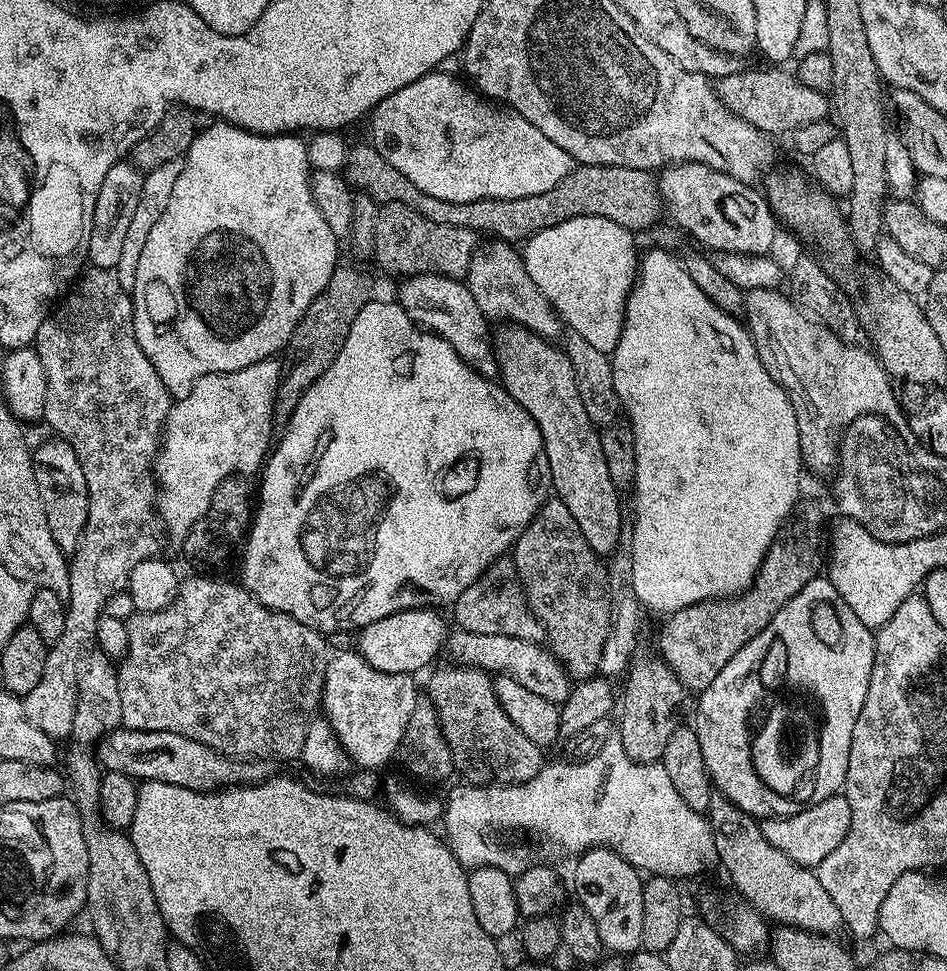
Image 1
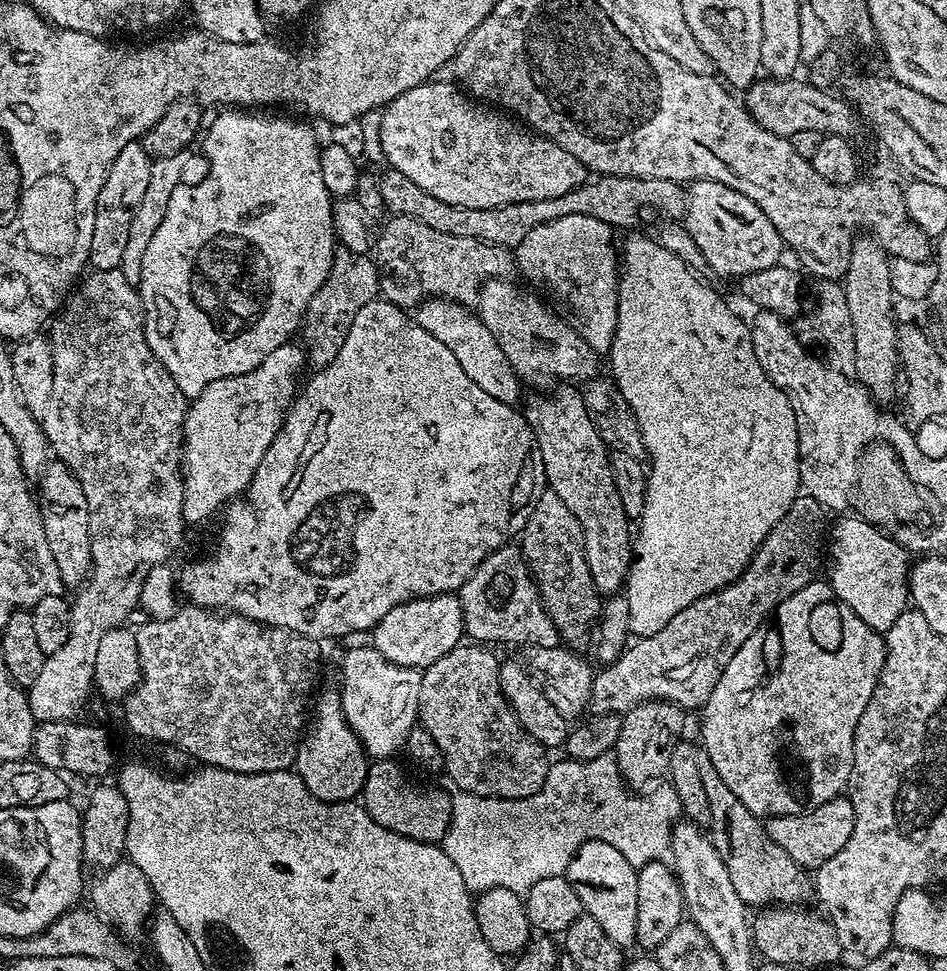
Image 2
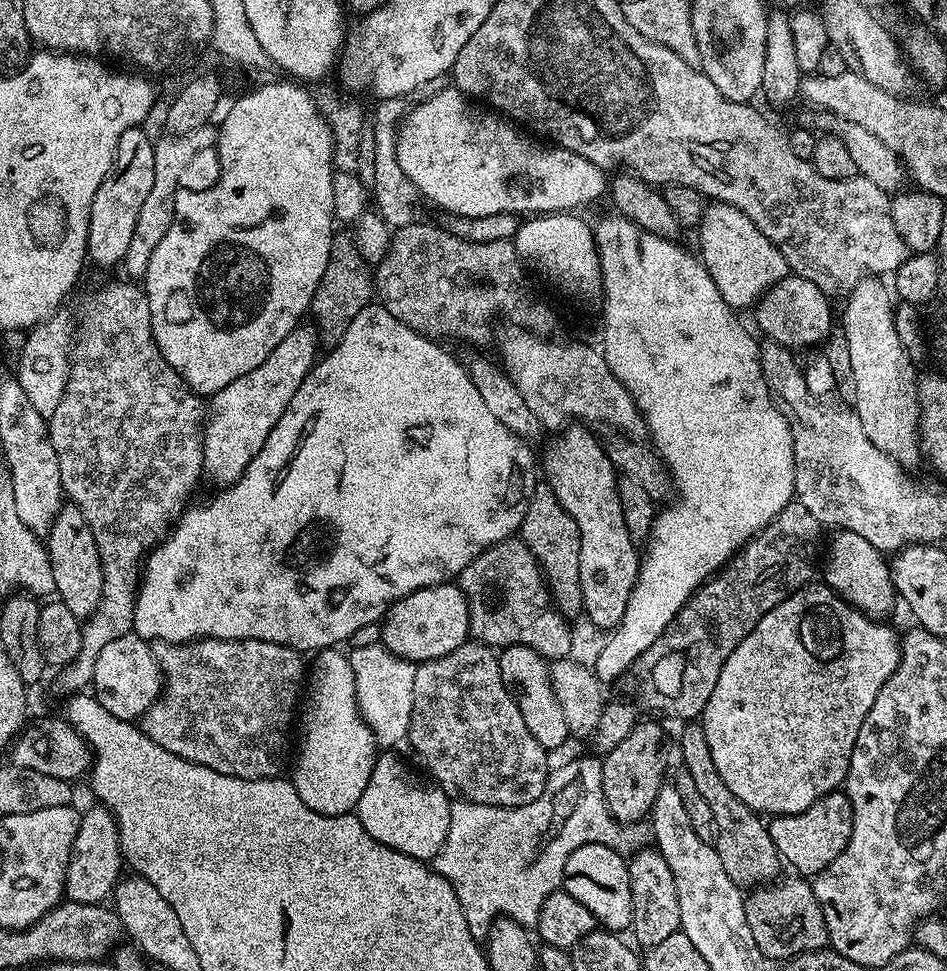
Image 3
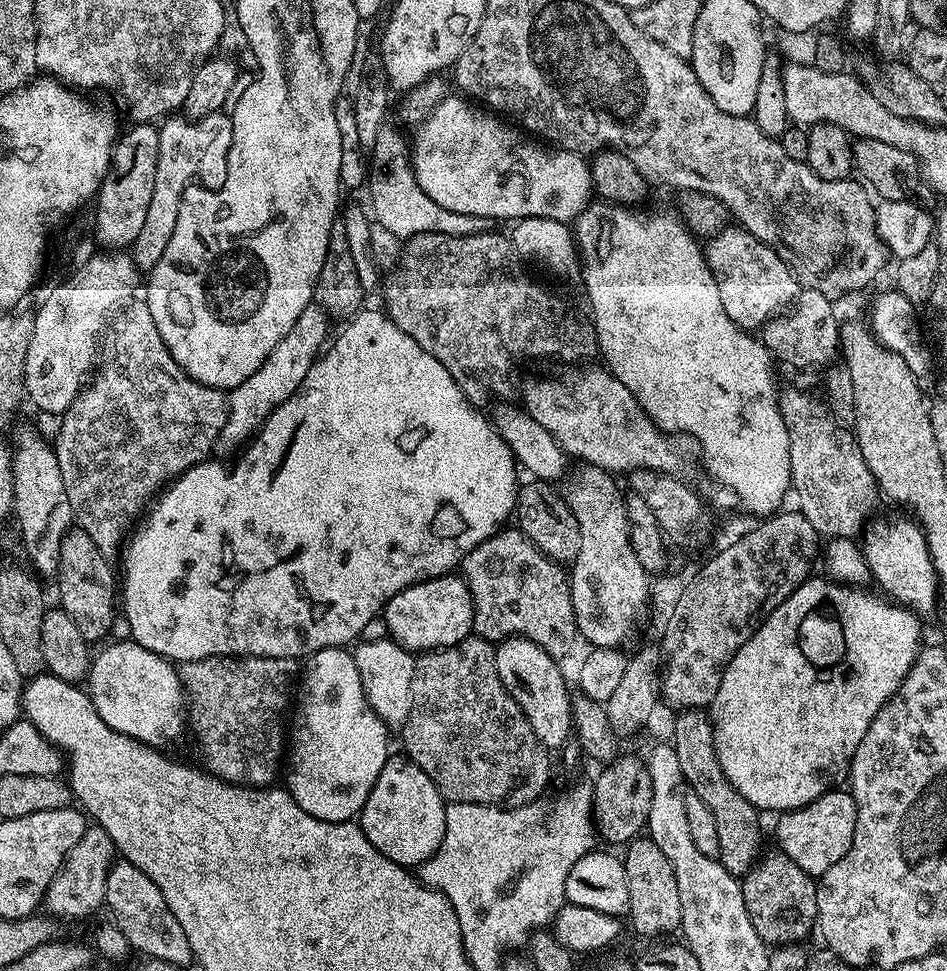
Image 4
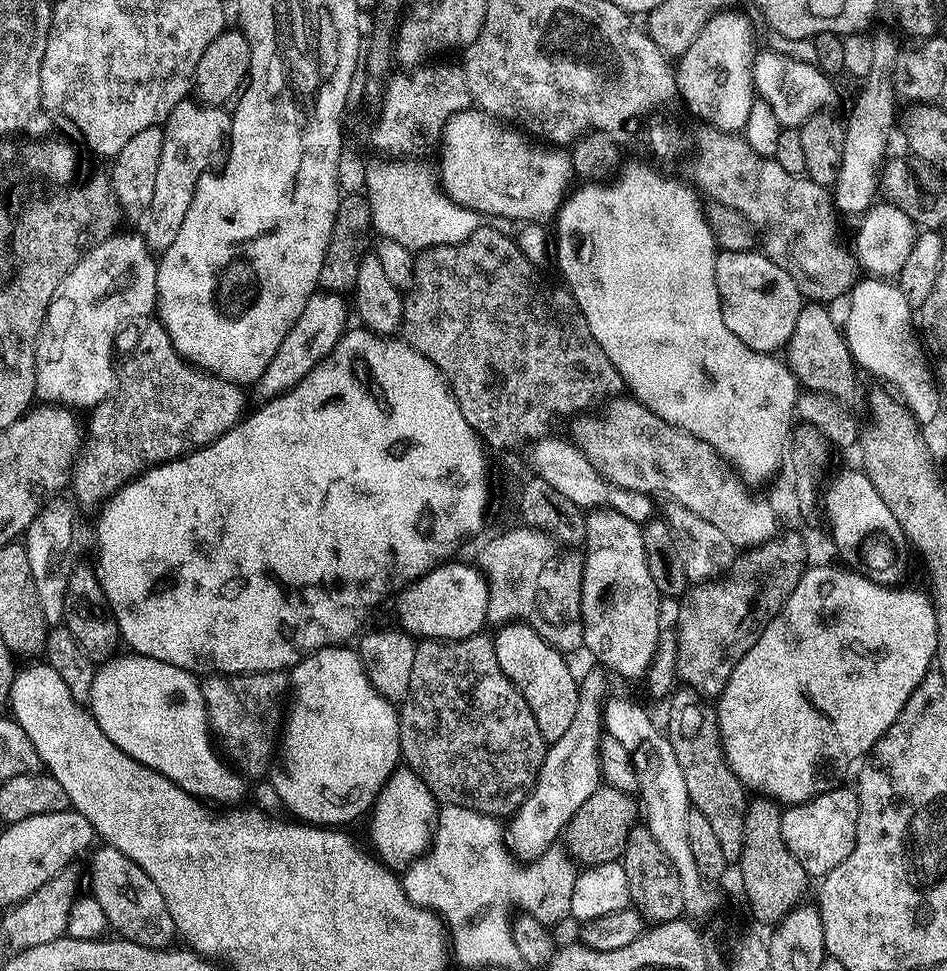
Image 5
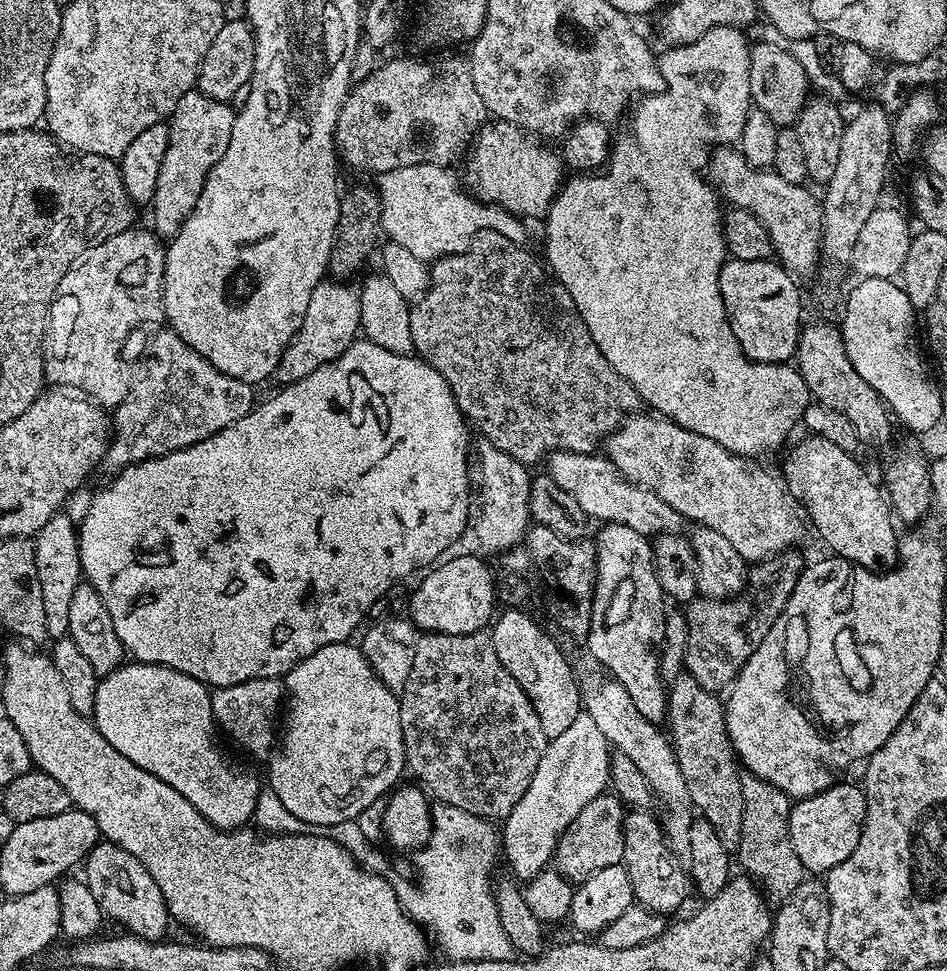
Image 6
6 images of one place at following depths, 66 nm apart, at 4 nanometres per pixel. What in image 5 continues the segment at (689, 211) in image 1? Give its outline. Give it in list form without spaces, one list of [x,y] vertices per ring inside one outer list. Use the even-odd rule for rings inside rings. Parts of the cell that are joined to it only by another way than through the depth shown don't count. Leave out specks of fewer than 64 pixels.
[[[760,250],[721,251],[716,258],[716,285],[726,326],[730,326],[731,332],[738,334],[746,346],[759,352],[775,353],[787,345],[798,322],[802,293],[799,284],[786,269]]]

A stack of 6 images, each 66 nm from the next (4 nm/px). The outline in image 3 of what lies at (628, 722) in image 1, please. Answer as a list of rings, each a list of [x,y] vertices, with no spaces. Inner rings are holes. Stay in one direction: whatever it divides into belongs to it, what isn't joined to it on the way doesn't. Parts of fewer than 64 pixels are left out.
[[[641,719],[630,734],[602,760],[604,797],[612,815],[621,822],[640,822],[652,811],[664,777],[664,732],[652,720]]]

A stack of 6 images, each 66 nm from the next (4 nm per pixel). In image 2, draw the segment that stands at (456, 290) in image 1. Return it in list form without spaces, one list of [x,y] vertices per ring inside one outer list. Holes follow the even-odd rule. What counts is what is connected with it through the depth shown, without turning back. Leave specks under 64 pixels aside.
[[[429,298],[415,309],[414,319],[420,323],[422,330],[434,334],[434,338],[438,338],[438,342],[442,342],[442,346],[446,346],[446,350],[450,350],[454,358],[458,358],[458,366],[466,370],[466,378],[470,378],[470,382],[474,382],[478,390],[486,390],[486,394],[490,394],[490,398],[498,398],[498,402],[513,406],[521,403],[520,377],[517,376],[514,366],[510,366],[506,354],[502,354],[502,346],[494,342],[494,334],[486,330],[479,315],[471,307],[443,298]]]

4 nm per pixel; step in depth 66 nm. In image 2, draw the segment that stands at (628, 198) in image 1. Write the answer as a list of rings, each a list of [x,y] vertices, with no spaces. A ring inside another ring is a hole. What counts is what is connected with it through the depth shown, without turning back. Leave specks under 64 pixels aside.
[[[389,167],[387,171],[380,172],[378,177],[382,202],[389,213],[409,216],[442,234],[458,234],[458,238],[474,238],[484,244],[498,244],[509,250],[516,249],[522,238],[534,230],[534,226],[546,226],[546,222],[554,222],[570,214],[586,214],[586,218],[598,218],[598,222],[606,222],[614,230],[636,230],[639,229],[636,227],[640,219],[651,212],[657,212],[664,220],[683,221],[684,211],[688,209],[685,185],[674,180],[597,175],[566,194],[558,194],[558,198],[538,198],[534,202],[514,202],[493,208],[471,208],[454,206],[450,202],[442,202],[442,198],[434,198],[434,194],[426,194],[422,186],[410,182],[410,178],[406,178],[406,174],[396,168]]]

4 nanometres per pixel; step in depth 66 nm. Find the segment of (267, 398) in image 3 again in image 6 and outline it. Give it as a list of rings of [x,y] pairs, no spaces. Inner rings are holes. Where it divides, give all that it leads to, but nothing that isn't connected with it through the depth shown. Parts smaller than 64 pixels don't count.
[[[325,278],[320,281],[320,285],[314,290],[314,294],[310,294],[310,306],[306,306],[306,318],[302,318],[302,326],[298,326],[294,338],[286,346],[286,350],[276,367],[274,380],[277,380],[277,385],[293,384],[302,378],[306,378],[306,374],[310,374],[310,370],[318,370],[318,366],[338,358],[338,354],[346,351],[353,340],[357,339],[358,333],[361,331],[359,316],[360,289],[356,286],[351,288],[350,285],[351,283],[341,282],[335,278]]]

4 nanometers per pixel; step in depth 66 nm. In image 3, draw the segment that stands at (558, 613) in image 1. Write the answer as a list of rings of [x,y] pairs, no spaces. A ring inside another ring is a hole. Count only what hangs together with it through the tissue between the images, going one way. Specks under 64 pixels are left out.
[[[537,483],[528,498],[526,514],[520,523],[519,539],[524,541],[540,561],[540,570],[548,582],[548,590],[552,594],[552,603],[566,618],[580,616],[584,610],[582,586],[580,585],[580,555],[582,554],[582,538],[578,534],[578,522],[566,514],[562,502],[550,491],[547,483]]]

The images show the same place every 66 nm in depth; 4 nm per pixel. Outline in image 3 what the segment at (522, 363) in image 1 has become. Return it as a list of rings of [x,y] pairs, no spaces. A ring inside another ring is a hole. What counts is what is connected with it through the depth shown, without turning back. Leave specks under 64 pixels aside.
[[[568,426],[559,433],[560,436],[548,448],[548,457],[542,460],[542,476],[548,488],[562,502],[566,514],[578,522],[578,534],[582,538],[582,554],[580,555],[580,585],[584,599],[583,615],[596,628],[612,630],[619,625],[624,616],[626,606],[630,602],[630,594],[636,585],[640,573],[641,553],[637,541],[630,538],[630,530],[626,530],[626,518],[622,518],[622,502],[618,498],[618,469],[612,464],[609,453],[600,446],[584,426]]]

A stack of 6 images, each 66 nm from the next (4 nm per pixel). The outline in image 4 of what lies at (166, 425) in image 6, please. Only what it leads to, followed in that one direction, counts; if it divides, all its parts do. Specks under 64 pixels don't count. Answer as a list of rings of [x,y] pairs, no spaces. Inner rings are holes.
[[[129,303],[111,321],[102,344],[98,371],[62,414],[64,421],[54,439],[58,470],[62,470],[75,523],[90,534],[94,546],[109,558],[115,557],[116,547],[117,552],[121,547],[120,531],[124,524],[131,525],[153,503],[157,493],[176,477],[213,455],[212,447],[217,447],[228,417],[227,395],[219,388],[199,384],[174,362],[170,350],[166,350],[166,342],[162,342],[162,334],[158,334],[158,326],[154,326],[154,314],[150,314],[147,303],[136,303]]]

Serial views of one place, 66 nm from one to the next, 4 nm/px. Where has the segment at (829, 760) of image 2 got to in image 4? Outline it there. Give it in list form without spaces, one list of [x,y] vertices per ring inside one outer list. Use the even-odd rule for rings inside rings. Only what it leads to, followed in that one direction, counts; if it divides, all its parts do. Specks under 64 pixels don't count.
[[[809,578],[786,598],[786,602],[779,604],[770,615],[760,624],[760,629],[749,638],[734,654],[734,658],[726,666],[722,674],[722,686],[718,686],[718,694],[714,694],[714,702],[710,706],[712,718],[712,729],[714,730],[714,747],[718,754],[718,762],[730,778],[730,786],[746,798],[761,813],[776,812],[783,814],[792,812],[796,808],[806,806],[814,802],[822,794],[833,791],[837,786],[849,779],[852,759],[858,750],[858,742],[866,738],[866,730],[870,730],[870,722],[886,706],[886,702],[900,689],[900,683],[906,678],[910,666],[915,662],[916,656],[920,653],[922,641],[920,641],[921,617],[917,616],[911,608],[903,607],[895,602],[889,602],[881,598],[875,591],[866,591],[860,586],[849,586],[836,583],[835,580],[823,578]]]

